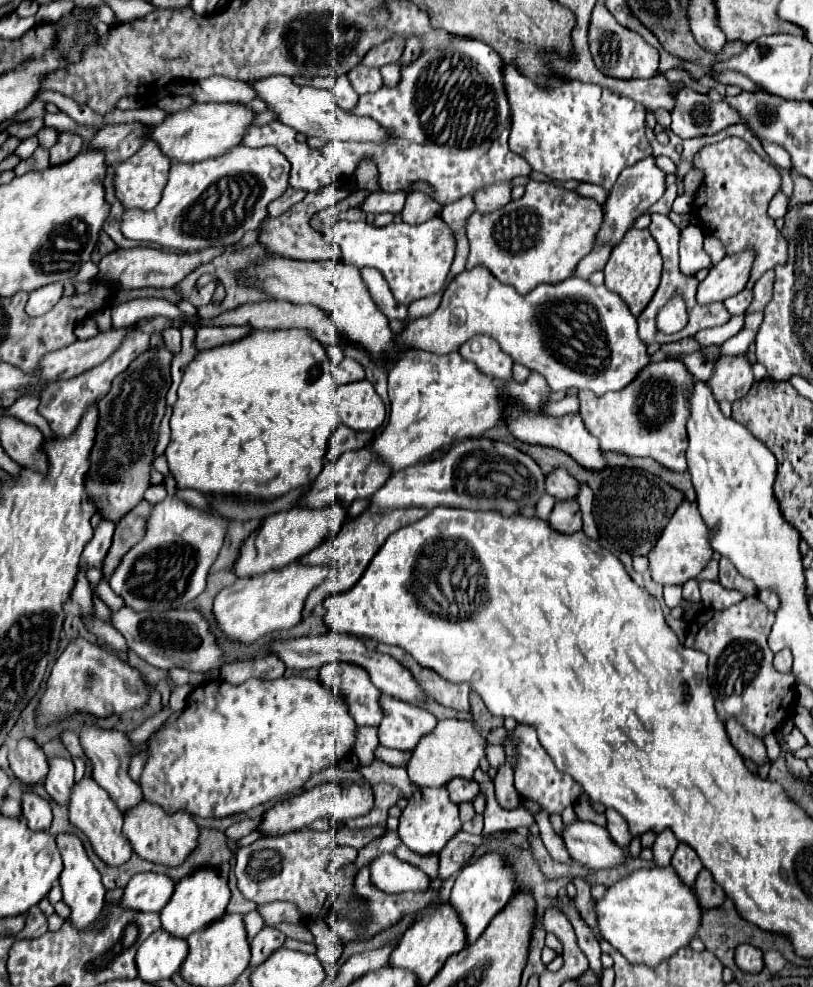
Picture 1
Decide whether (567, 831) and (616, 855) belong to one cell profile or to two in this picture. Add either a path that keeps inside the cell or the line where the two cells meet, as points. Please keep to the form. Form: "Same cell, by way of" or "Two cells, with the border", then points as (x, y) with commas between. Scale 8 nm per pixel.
Same cell, by way of (600, 841)

